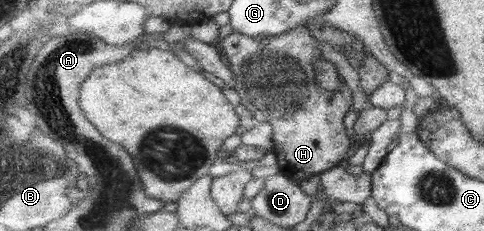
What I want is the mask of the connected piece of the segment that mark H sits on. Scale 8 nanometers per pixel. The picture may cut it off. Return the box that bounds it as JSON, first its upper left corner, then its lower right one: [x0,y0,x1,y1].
[220,26,352,182]

